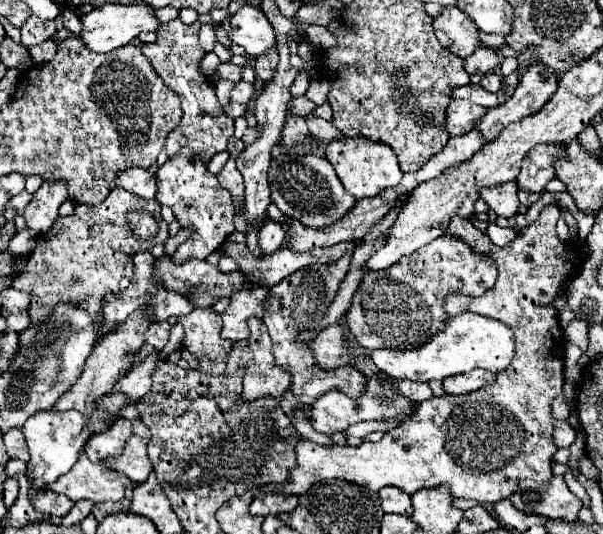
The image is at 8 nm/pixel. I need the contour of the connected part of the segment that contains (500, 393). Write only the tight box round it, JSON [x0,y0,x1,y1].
[281,205,583,505]

